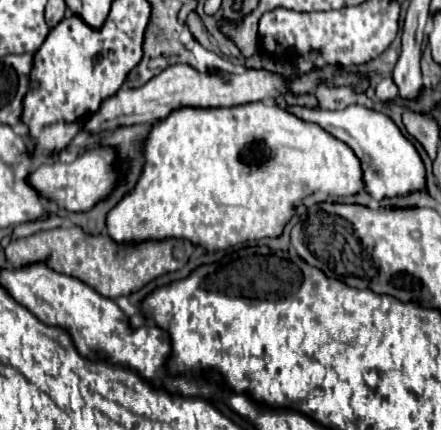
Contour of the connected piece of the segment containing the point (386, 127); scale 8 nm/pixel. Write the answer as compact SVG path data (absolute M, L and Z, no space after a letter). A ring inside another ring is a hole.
M350 105L342 111L326 111L326 109L300 109L288 107L294 115L320 125L336 139L344 141L354 155L360 159L362 169L362 183L364 191L374 199L380 201L382 197L398 197L418 189L424 189L424 163L416 151L416 147L400 133L392 119L386 115L368 109L364 105Z

